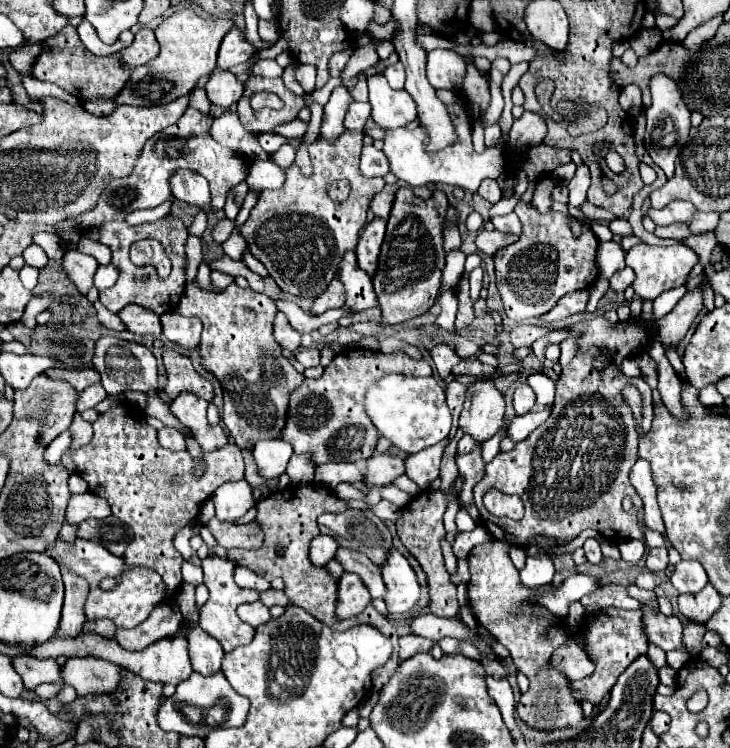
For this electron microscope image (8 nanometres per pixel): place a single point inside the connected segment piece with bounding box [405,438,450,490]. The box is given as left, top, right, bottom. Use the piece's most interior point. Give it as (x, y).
(423, 467)

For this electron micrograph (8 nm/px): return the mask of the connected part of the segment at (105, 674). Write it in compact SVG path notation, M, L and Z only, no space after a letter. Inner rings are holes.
M83 656L83 658L69 658L63 666L63 682L77 690L77 696L87 694L101 694L119 688L121 682L121 668L113 662Z

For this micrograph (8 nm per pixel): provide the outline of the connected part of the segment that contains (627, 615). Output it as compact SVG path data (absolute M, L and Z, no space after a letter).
M603 608L595 614L593 620L583 624L583 642L589 646L589 658L595 664L595 674L573 682L575 698L589 700L593 706L599 706L603 698L611 692L617 678L627 670L627 666L637 660L639 656L647 654L647 636L643 634L641 626L641 610L621 610L621 608Z

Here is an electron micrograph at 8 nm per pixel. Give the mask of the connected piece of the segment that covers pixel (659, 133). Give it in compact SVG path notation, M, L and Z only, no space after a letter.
M655 74L655 78L651 78L651 106L645 110L645 118L645 148L653 162L665 172L665 176L671 178L675 172L675 158L679 156L683 144L689 140L691 112L687 110L687 106L683 106L683 98L679 98L679 86L665 74Z

